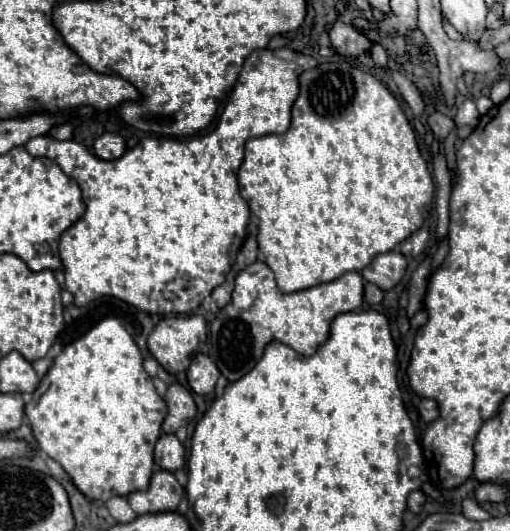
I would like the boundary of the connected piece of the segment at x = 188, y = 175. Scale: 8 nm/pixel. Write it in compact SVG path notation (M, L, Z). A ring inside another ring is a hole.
M285 47L275 51L257 49L245 59L217 129L199 139L145 137L133 149L125 151L123 157L113 161L95 157L87 147L75 141L55 141L49 137L31 139L25 149L35 157L57 161L63 173L79 183L87 205L85 215L63 233L59 243L59 255L65 265L65 287L75 297L75 305L85 307L99 297L115 297L151 315L173 317L195 313L199 303L203 303L215 287L223 285L223 277L229 273L237 255L231 253L231 245L238 240L240 243L247 235L250 210L237 183L245 143L253 137L281 135L289 129L291 107L299 93L299 75L315 67L317 61L313 57L303 57Z

